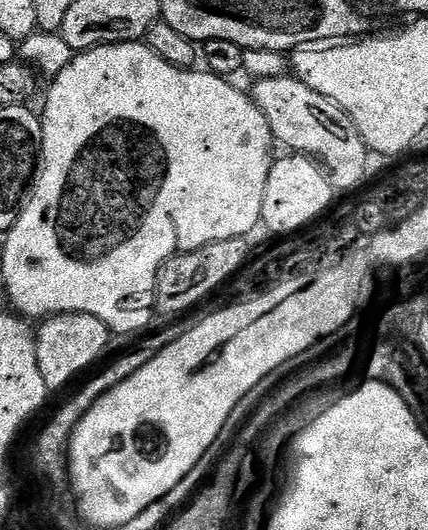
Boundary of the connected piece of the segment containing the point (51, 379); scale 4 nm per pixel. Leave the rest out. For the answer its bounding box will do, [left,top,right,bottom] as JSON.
[36,314,112,391]

